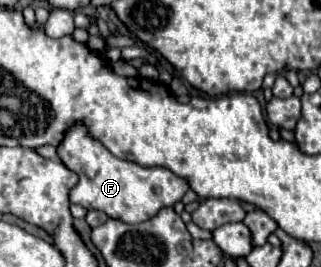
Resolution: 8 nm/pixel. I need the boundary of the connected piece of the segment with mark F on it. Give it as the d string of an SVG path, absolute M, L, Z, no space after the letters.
M74 123L62 143L58 145L60 161L74 171L80 181L70 191L70 203L78 203L86 209L104 211L112 219L120 219L124 223L140 223L152 219L160 209L172 207L182 199L182 195L190 189L188 181L174 175L164 167L138 167L136 163L118 159L112 155L98 139L88 133L84 123Z

